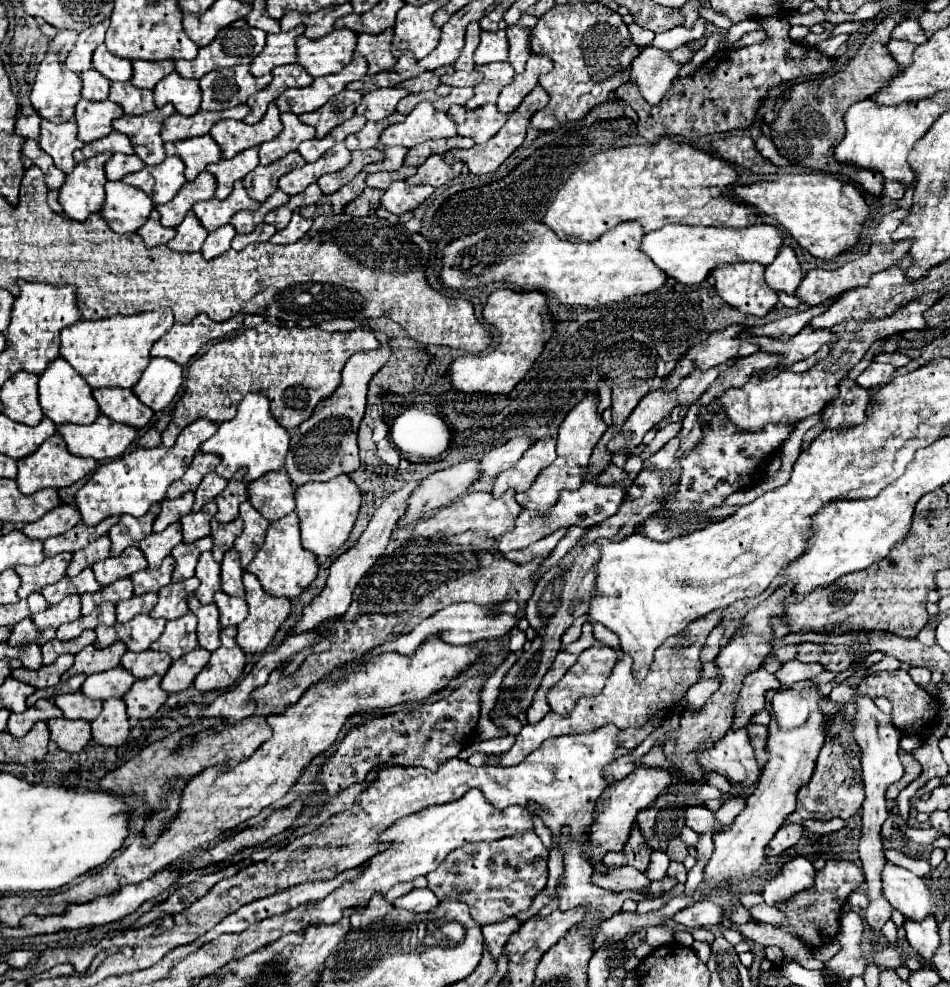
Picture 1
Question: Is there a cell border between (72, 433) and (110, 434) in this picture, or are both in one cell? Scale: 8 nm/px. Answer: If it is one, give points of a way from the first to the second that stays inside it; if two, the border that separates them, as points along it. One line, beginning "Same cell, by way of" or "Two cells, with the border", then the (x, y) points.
Same cell, by way of (91, 431)

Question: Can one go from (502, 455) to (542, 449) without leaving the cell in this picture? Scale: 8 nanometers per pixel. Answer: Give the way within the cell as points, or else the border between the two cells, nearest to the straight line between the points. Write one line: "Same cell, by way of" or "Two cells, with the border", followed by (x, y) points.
Two cells, with the border (494, 477), (498, 477), (500, 473), (514, 466), (536, 440)

